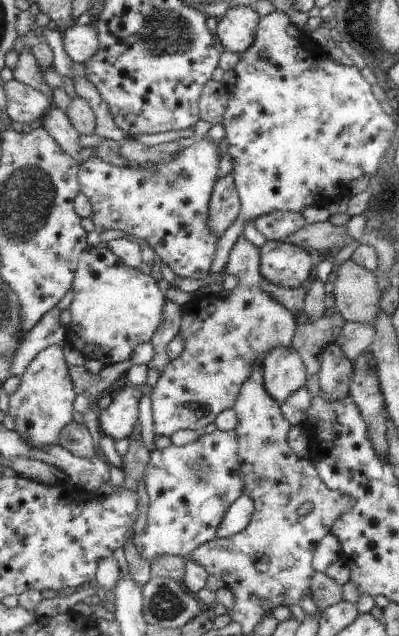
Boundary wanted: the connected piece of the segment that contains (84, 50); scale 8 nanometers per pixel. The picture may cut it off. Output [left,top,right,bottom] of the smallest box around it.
[63,22,100,65]

